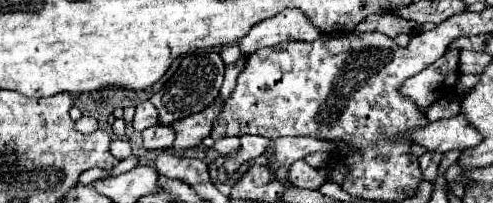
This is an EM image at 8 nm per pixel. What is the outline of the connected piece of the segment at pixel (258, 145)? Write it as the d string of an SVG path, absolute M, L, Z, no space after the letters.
M240 136L238 138L238 156L234 160L226 160L224 168L226 168L226 174L234 174L244 162L248 162L250 158L256 158L256 156L262 156L264 150L266 150L266 140L262 136Z

